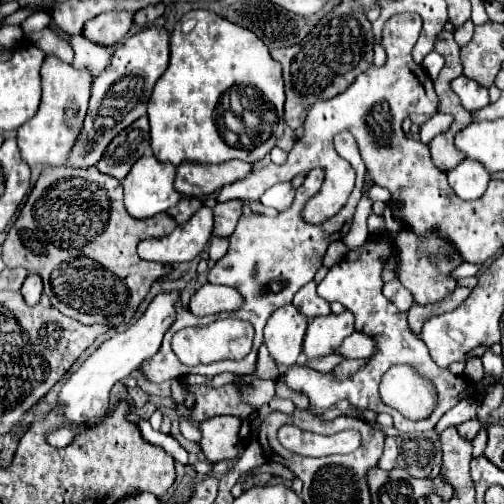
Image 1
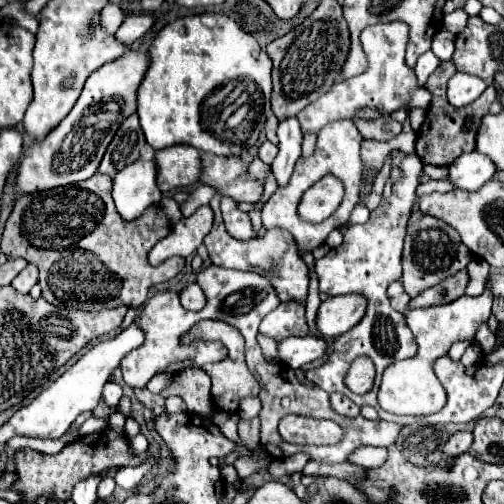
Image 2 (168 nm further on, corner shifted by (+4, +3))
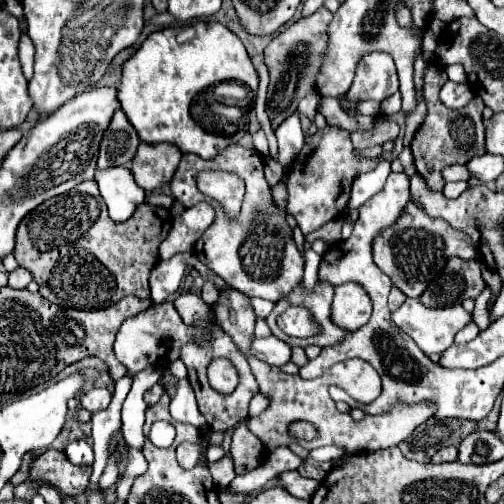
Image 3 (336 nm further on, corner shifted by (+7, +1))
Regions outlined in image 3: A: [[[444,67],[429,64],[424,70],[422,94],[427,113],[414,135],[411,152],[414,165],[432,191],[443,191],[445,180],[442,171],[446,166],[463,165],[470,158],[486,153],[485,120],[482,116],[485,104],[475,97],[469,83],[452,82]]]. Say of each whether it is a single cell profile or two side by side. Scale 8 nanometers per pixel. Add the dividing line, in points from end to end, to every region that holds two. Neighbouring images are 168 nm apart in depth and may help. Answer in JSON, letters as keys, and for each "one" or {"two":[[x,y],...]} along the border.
{"A":{"two":[[449,79],[440,87],[438,94],[439,99],[448,108],[458,109],[475,97]]}}

